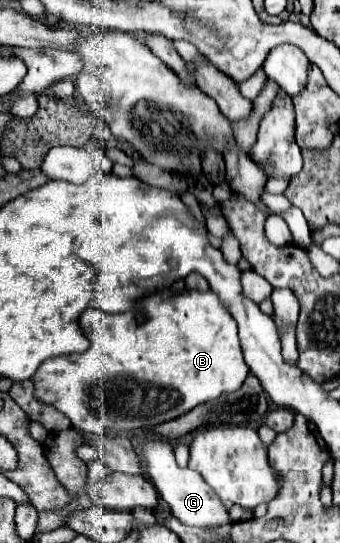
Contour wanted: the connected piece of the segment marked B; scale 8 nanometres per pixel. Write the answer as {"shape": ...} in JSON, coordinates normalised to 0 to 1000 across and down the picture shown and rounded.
{"shape":[[[541,532],[494,551],[471,551],[471,540],[459,540],[412,551],[406,569],[394,562],[394,569],[335,580],[306,576],[300,569],[253,569],[235,580],[235,606],[265,628],[259,646],[135,661],[94,702],[106,709],[112,735],[171,750],[188,764],[200,764],[224,790],[253,797],[329,801],[353,794],[459,786],[594,742],[629,738],[659,724],[700,720],[735,687],[694,617],[694,587],[624,532]]]}

